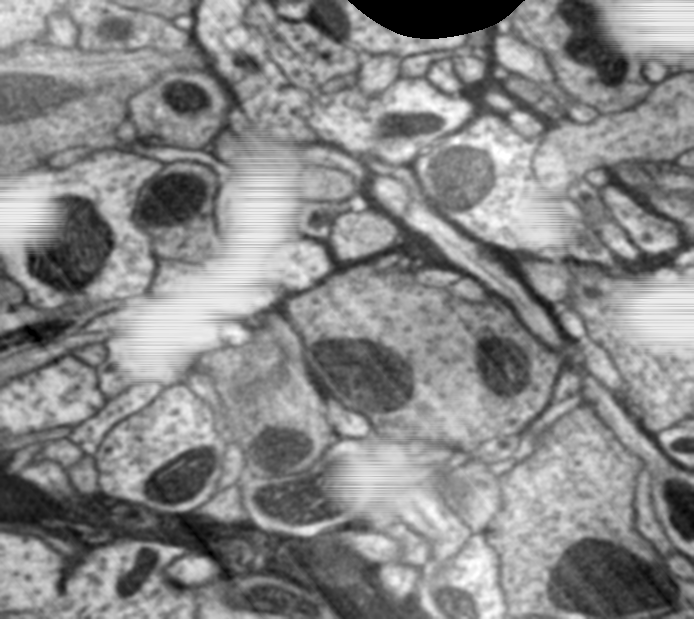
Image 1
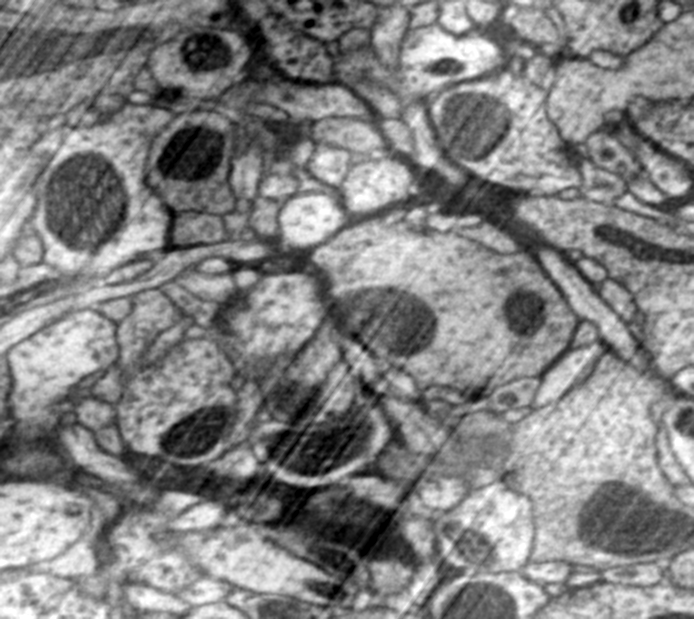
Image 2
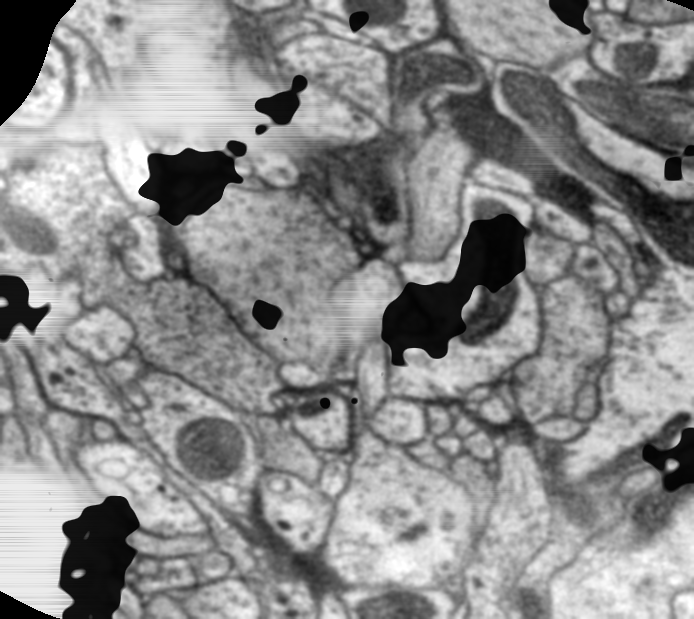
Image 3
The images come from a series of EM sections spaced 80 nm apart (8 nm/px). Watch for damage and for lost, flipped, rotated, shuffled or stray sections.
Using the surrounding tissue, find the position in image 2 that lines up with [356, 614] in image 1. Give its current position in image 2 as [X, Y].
[383, 561]

